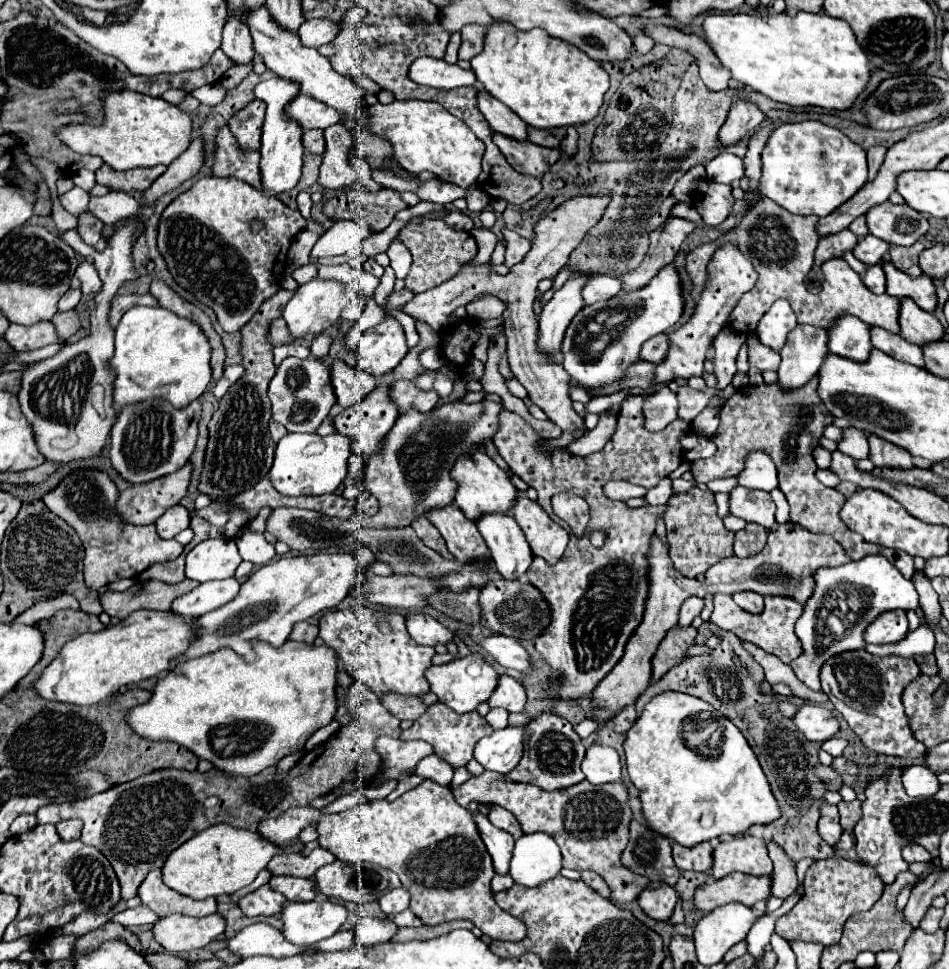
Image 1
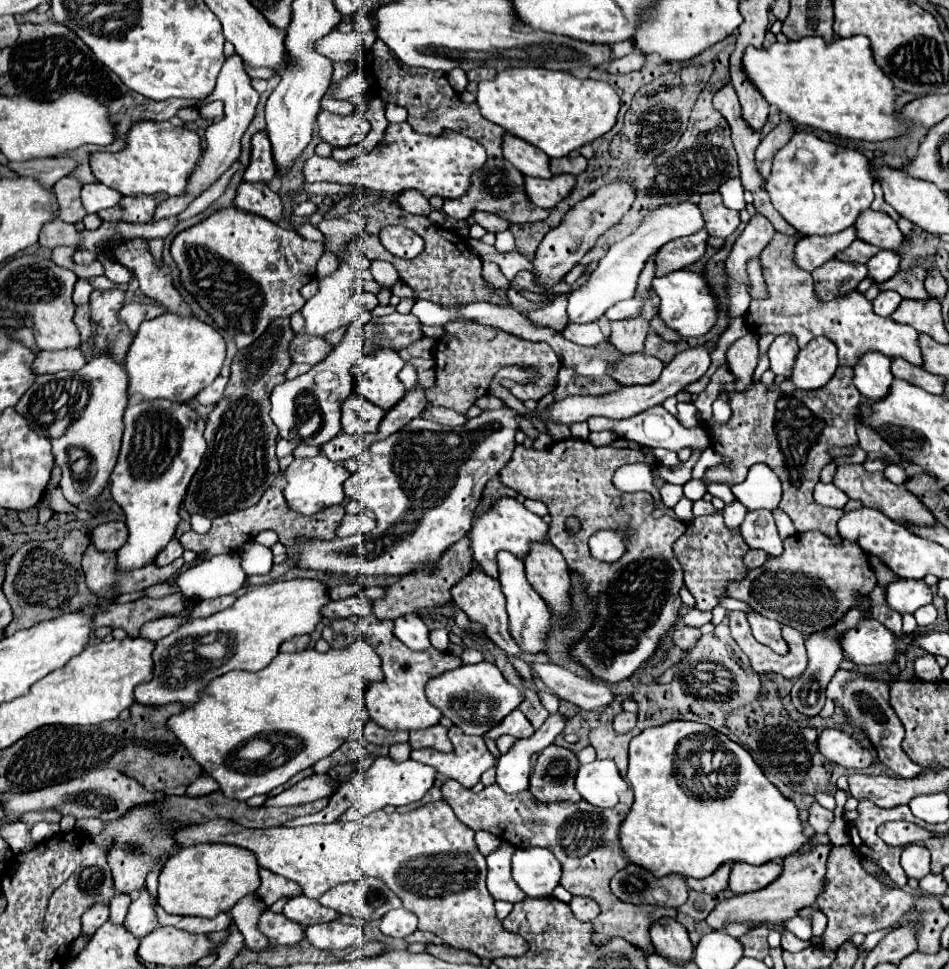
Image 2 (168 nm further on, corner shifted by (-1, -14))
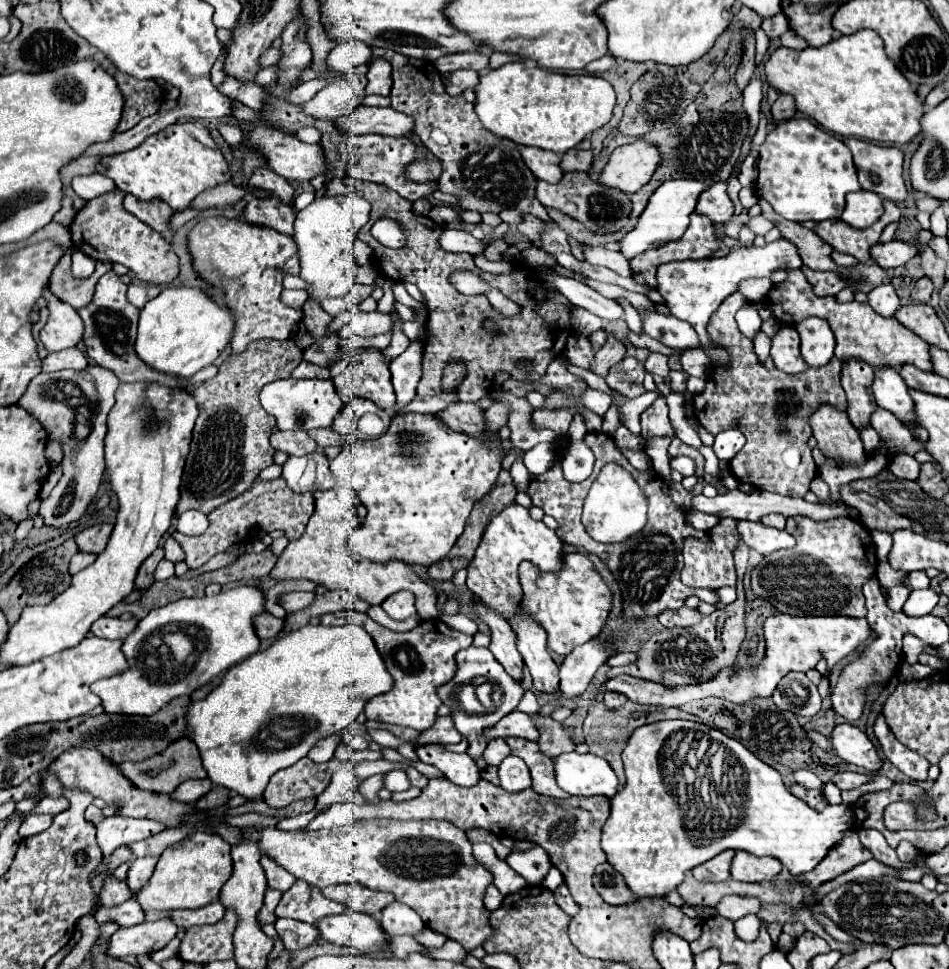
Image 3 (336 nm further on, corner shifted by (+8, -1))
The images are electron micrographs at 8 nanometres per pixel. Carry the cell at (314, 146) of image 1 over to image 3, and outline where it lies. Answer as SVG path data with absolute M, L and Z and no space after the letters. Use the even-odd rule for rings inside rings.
M304 127L296 133L304 143L320 143L320 131L316 127Z

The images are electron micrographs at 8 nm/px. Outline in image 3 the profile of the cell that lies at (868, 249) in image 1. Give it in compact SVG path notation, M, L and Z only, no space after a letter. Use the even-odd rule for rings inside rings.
M888 241L888 243L876 243L870 251L872 261L882 269L892 269L904 265L910 257L914 257L916 247L902 243L902 241Z

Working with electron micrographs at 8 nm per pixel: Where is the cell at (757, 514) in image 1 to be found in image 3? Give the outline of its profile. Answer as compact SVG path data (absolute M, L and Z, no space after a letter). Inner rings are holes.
M738 521L738 533L742 535L742 541L756 549L760 555L768 555L776 549L790 549L796 545L790 533L774 527L764 527L764 523L758 521Z

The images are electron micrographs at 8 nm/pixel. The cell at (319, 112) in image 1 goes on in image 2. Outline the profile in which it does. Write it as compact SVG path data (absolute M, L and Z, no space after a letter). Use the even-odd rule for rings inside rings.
M323 110L317 116L317 126L319 126L321 140L329 142L335 148L347 148L353 144L361 144L371 130L371 124L363 114L337 116L327 110Z

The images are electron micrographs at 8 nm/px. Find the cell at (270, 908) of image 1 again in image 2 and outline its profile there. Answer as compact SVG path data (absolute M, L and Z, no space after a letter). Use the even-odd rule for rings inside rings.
M273 912L261 916L261 932L265 932L271 942L281 946L297 946L305 938L305 930L301 928L301 924L293 924L283 914Z

